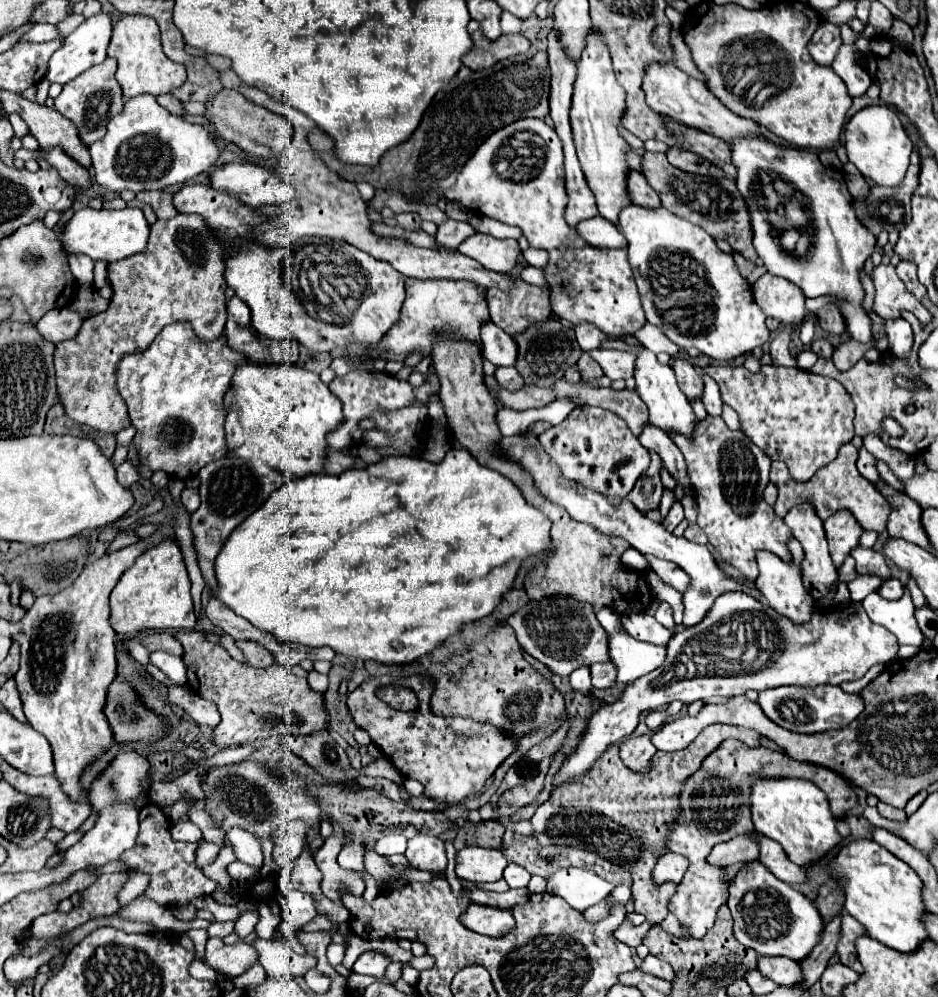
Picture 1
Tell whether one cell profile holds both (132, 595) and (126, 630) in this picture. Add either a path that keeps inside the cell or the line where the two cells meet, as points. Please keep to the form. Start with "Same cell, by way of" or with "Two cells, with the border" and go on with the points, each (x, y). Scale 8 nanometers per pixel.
Same cell, by way of (128, 613)

